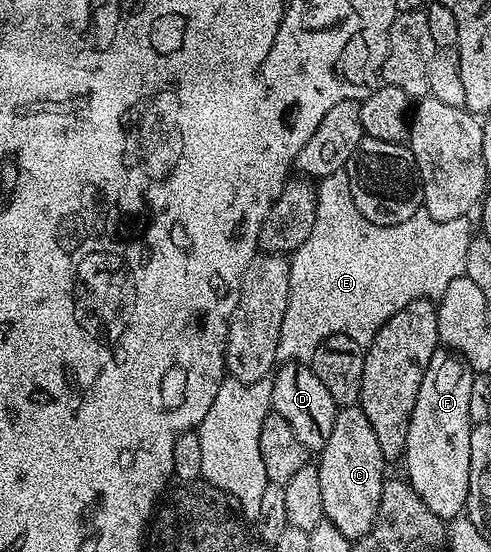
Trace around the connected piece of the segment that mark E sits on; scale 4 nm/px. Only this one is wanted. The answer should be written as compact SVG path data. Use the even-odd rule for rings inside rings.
M344 169L330 173L326 178L319 180L316 188L316 200L318 201L318 209L314 217L314 229L310 229L310 237L306 237L306 241L302 241L299 249L291 252L290 255L292 265L290 269L290 293L288 294L288 304L286 305L286 317L282 317L282 337L278 337L277 360L311 364L312 354L316 346L331 335L354 337L354 341L358 341L360 347L367 348L368 344L374 341L378 329L382 329L382 325L386 325L386 321L390 321L390 317L394 317L394 313L398 313L409 301L418 301L419 299L439 300L450 281L464 275L466 248L470 245L474 234L474 223L473 220L471 223L471 218L465 217L439 223L426 213L418 213L414 217L410 217L410 221L402 221L398 225L390 225L389 227L386 225L374 225L374 221L366 221L366 217L362 217L362 213L358 213L350 193L348 172Z

